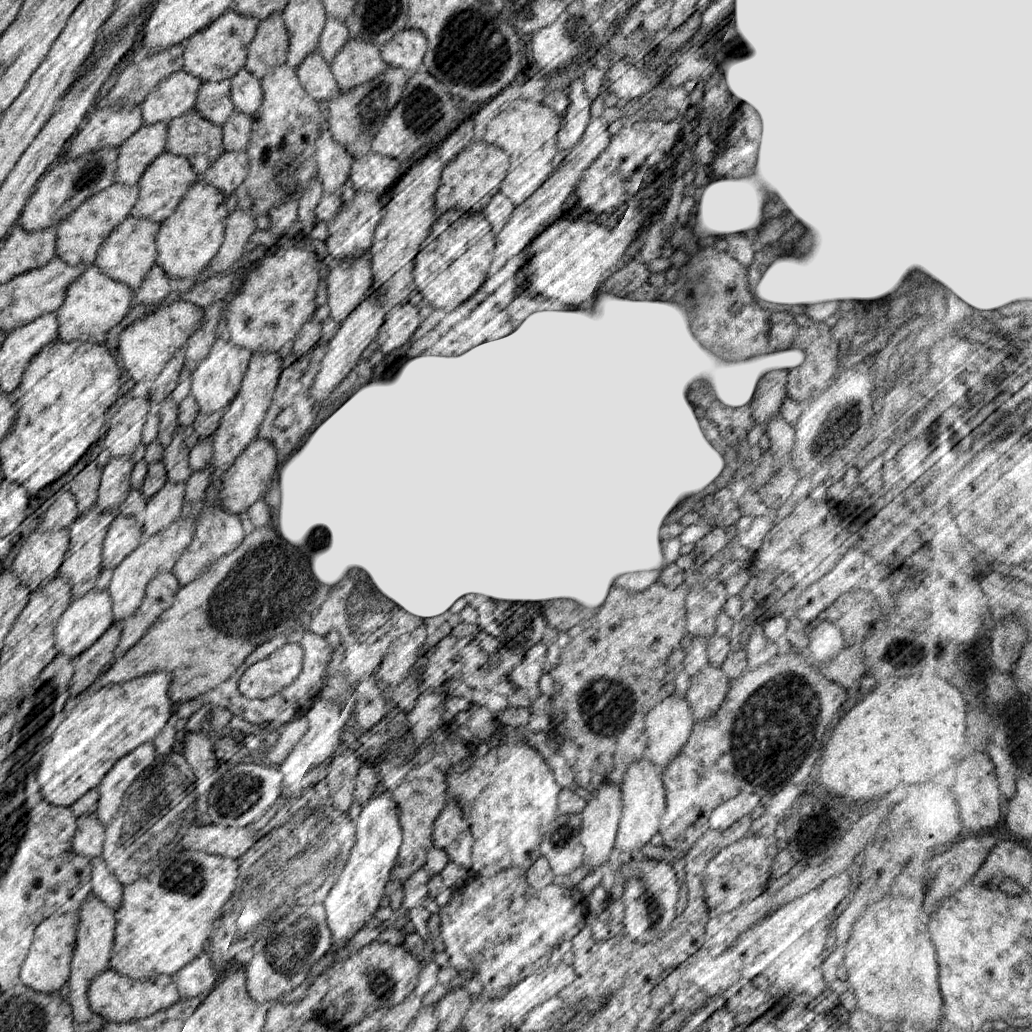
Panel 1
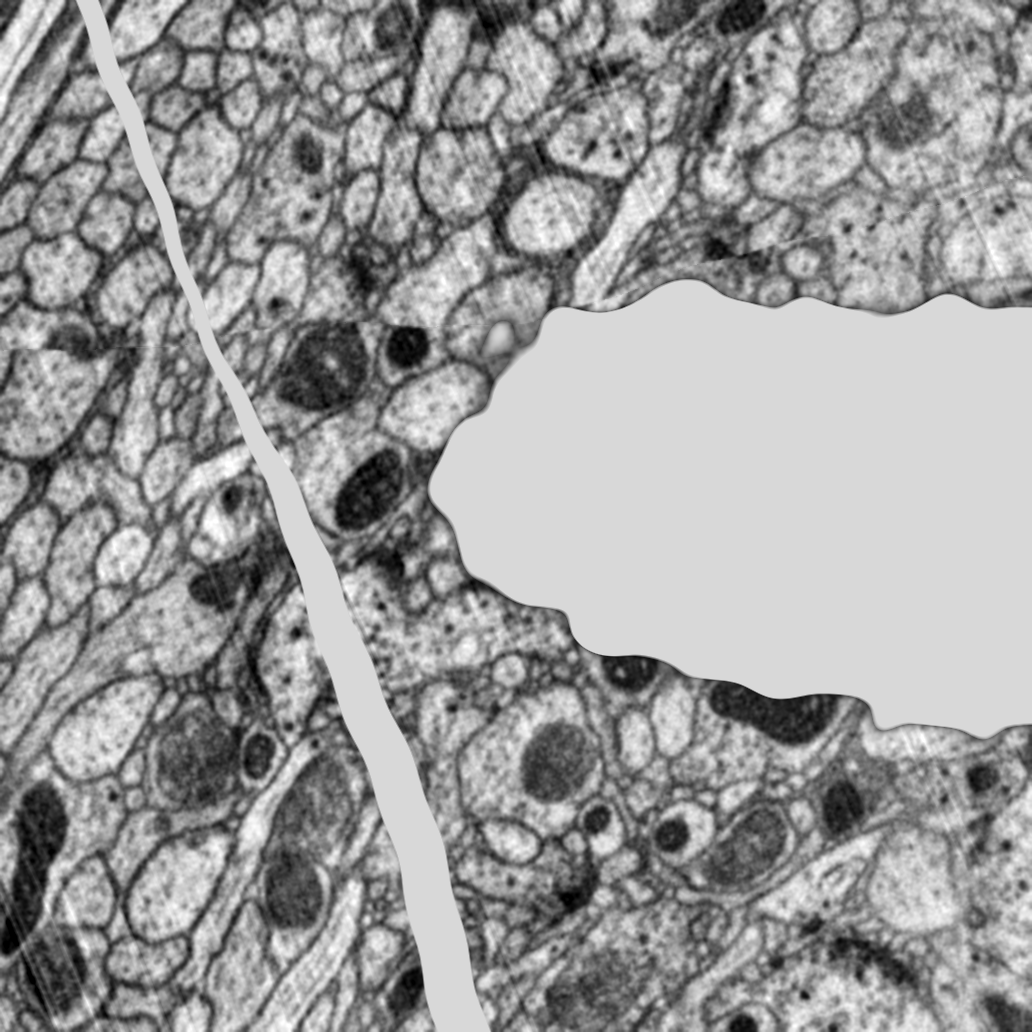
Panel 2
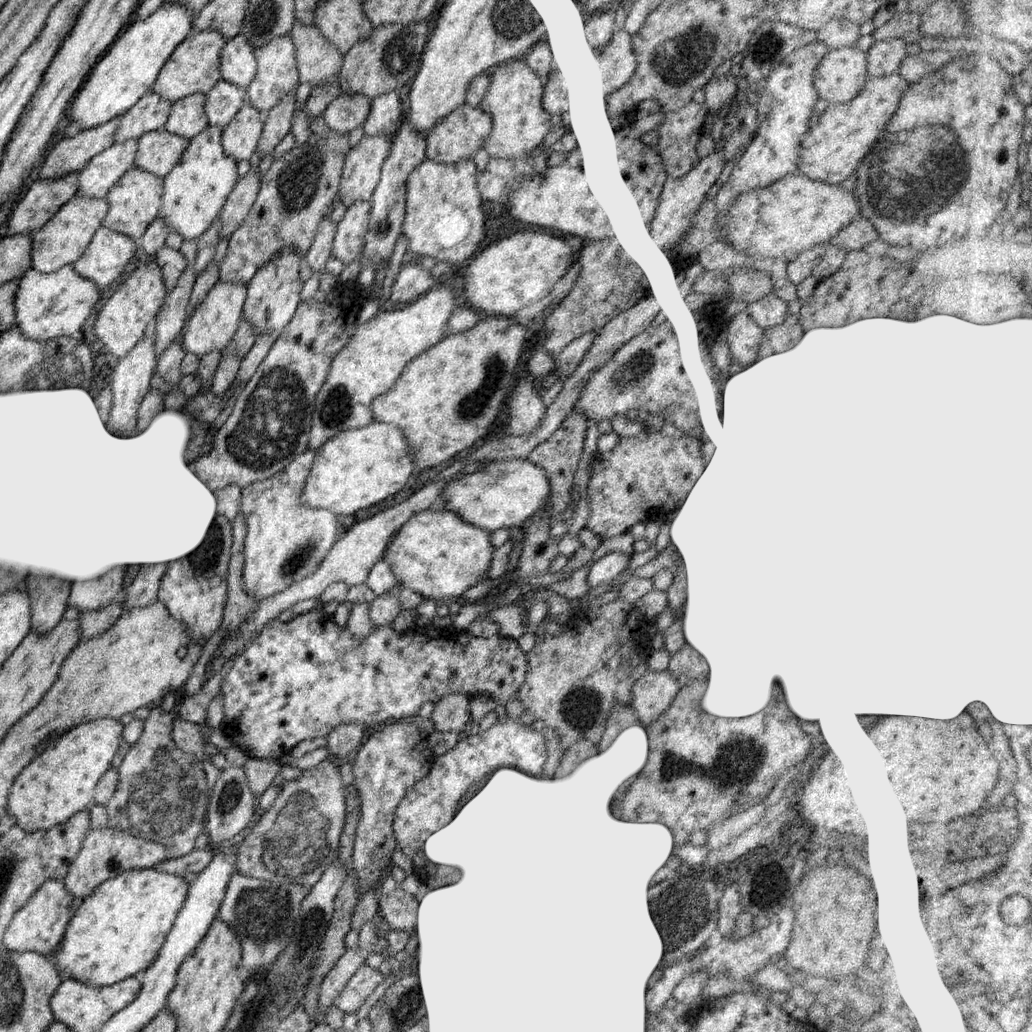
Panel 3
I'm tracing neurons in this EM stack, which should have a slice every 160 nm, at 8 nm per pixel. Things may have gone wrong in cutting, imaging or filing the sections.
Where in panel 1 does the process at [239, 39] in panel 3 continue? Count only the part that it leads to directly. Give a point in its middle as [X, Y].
[246, 93]

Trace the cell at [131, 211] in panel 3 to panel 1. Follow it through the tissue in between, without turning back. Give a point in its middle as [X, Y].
[163, 184]

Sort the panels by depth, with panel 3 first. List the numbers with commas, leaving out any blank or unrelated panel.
3, 2, 1

